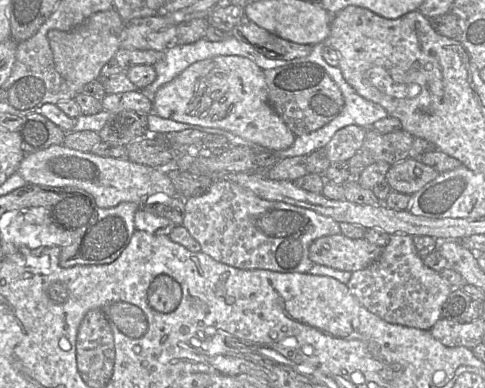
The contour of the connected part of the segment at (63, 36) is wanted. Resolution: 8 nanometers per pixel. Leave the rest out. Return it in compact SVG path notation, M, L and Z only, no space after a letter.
M112 8L93 14L72 31L64 32L53 29L48 32L47 38L53 53L55 68L77 93L81 92L89 82L99 79L102 67L120 49L120 36L124 23L115 8Z

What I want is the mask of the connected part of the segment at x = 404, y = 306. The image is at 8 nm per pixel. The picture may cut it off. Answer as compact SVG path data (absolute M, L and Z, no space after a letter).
M401 233L390 236L376 261L354 271L347 287L368 311L386 322L422 330L430 330L441 318L443 304L453 291L438 272L424 264L413 243L413 236Z

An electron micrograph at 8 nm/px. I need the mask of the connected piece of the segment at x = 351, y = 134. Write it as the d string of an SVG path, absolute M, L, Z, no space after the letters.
M349 125L339 129L325 146L330 163L348 161L361 147L367 129Z

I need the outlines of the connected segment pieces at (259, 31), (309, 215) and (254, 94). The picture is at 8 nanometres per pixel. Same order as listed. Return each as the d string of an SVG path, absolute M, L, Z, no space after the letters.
M246 16L233 28L230 35L272 59L293 60L305 57L311 53L314 46L283 39L258 26Z
M216 179L207 193L185 199L182 225L200 244L201 251L216 261L240 269L283 273L308 273L314 265L309 258L311 243L341 233L340 224L331 217L285 202L259 198L227 179Z
M214 56L190 65L158 89L152 113L176 122L226 130L273 151L287 149L295 140L269 104L264 71L242 56Z

